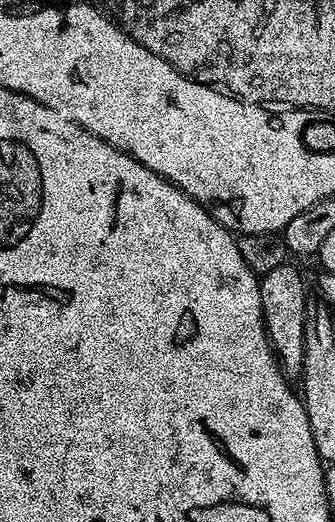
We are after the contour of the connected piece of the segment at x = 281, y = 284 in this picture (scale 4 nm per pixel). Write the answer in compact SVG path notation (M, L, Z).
M286 264L279 268L271 268L271 272L260 275L261 303L263 304L263 320L265 331L269 336L269 343L273 346L273 353L281 364L281 369L286 375L297 376L301 373L301 365L305 360L305 317L307 308L311 304L311 297L305 291L305 278L292 264Z

